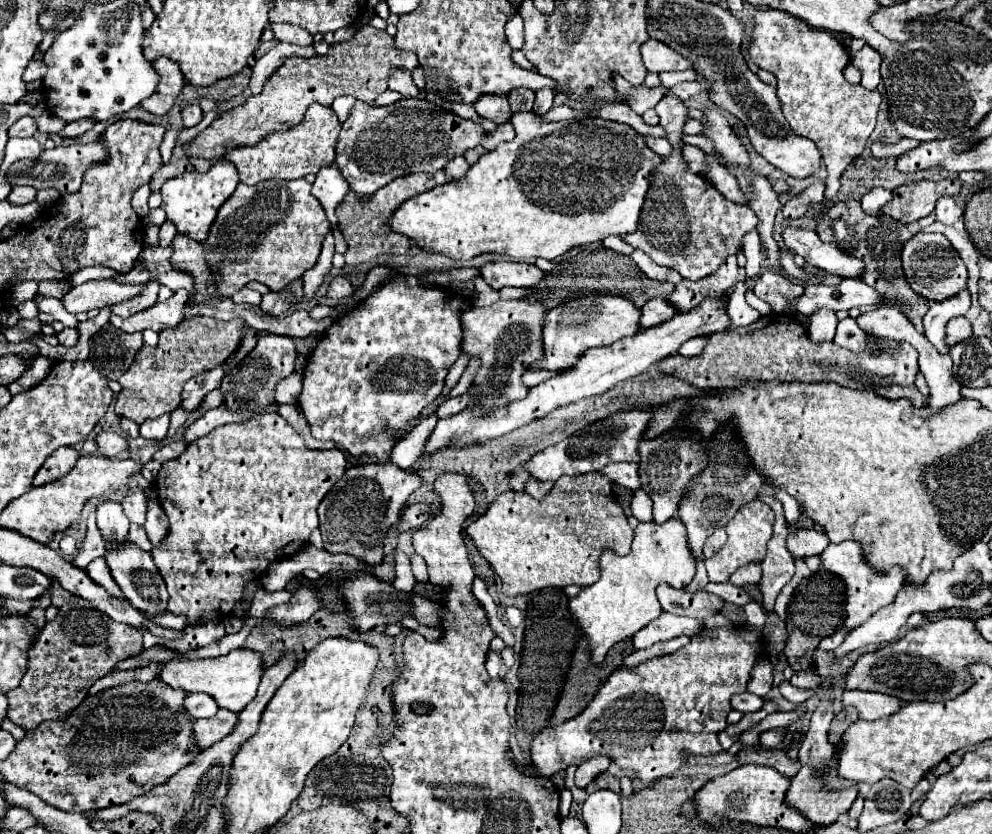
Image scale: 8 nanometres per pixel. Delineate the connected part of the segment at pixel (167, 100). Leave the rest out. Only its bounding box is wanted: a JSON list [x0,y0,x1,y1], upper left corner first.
[141,57,185,115]

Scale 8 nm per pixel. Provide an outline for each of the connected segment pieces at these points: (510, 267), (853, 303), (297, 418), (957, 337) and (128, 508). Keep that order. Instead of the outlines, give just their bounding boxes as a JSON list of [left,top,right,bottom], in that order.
[[479,259,543,287],[789,279,881,315],[278,404,335,450],[947,317,971,347],[121,487,147,523]]

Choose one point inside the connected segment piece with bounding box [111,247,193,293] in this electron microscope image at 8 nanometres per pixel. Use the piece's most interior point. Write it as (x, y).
(156, 264)

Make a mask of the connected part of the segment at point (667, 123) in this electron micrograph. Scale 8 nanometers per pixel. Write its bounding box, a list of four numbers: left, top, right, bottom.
[655,95,687,149]

